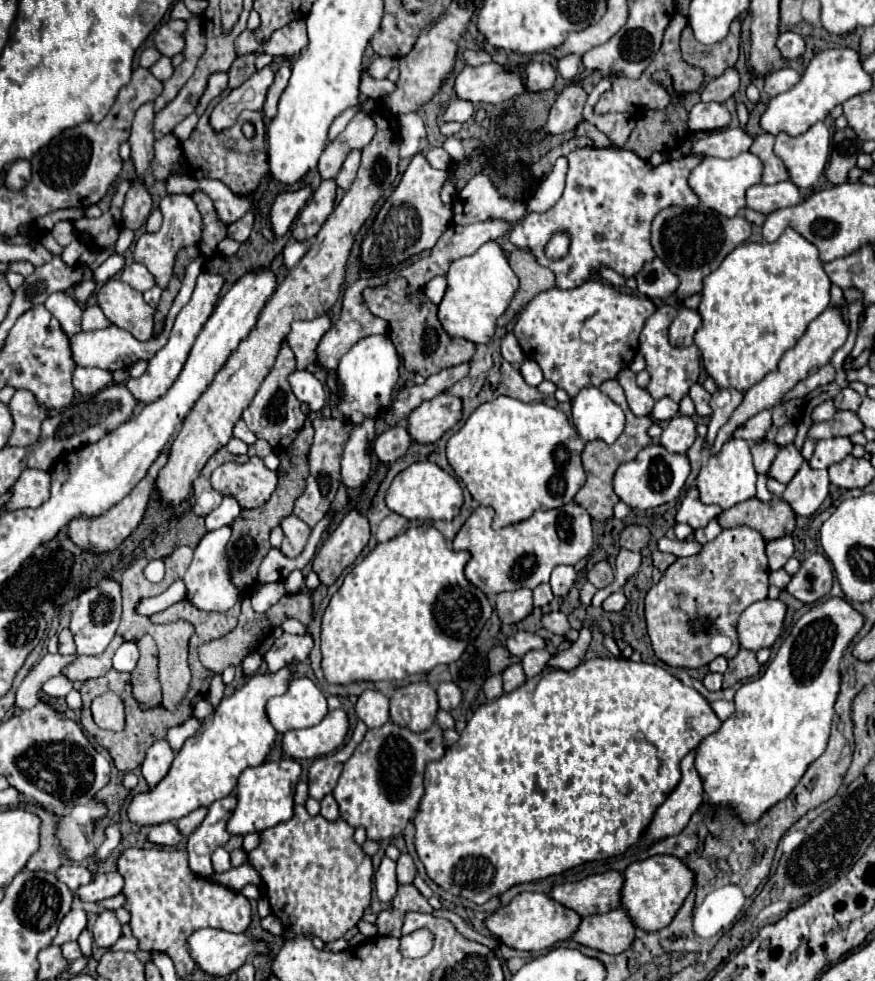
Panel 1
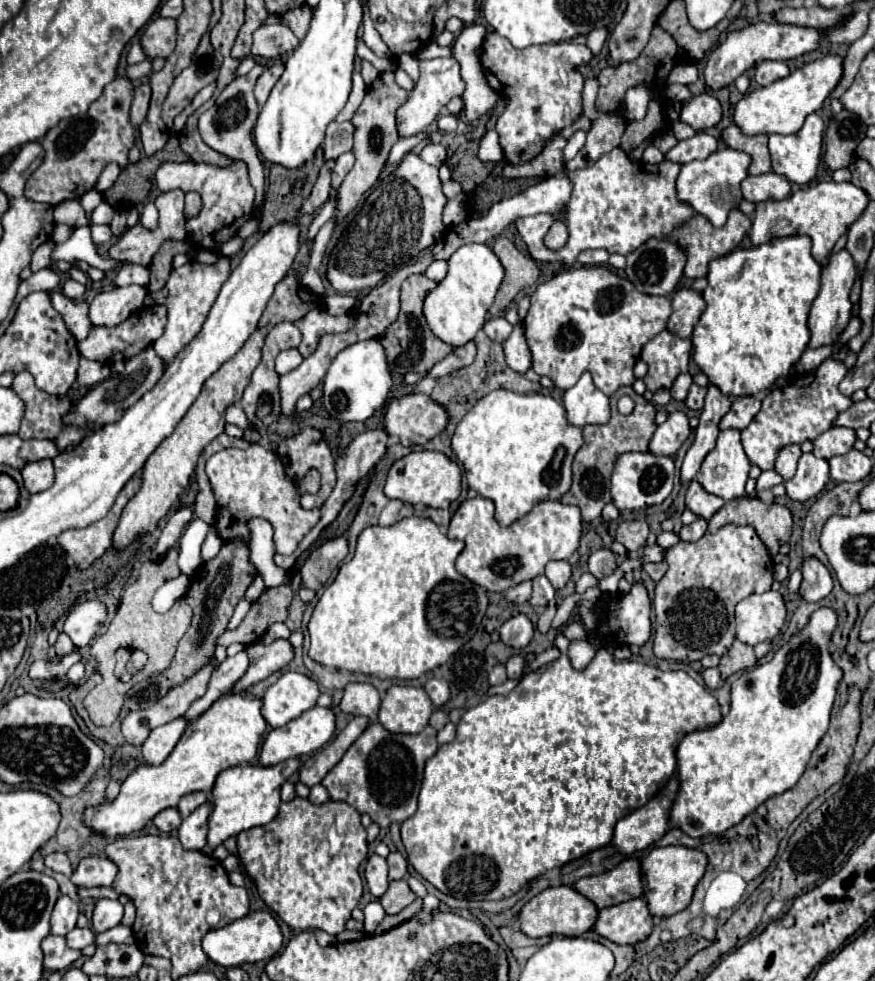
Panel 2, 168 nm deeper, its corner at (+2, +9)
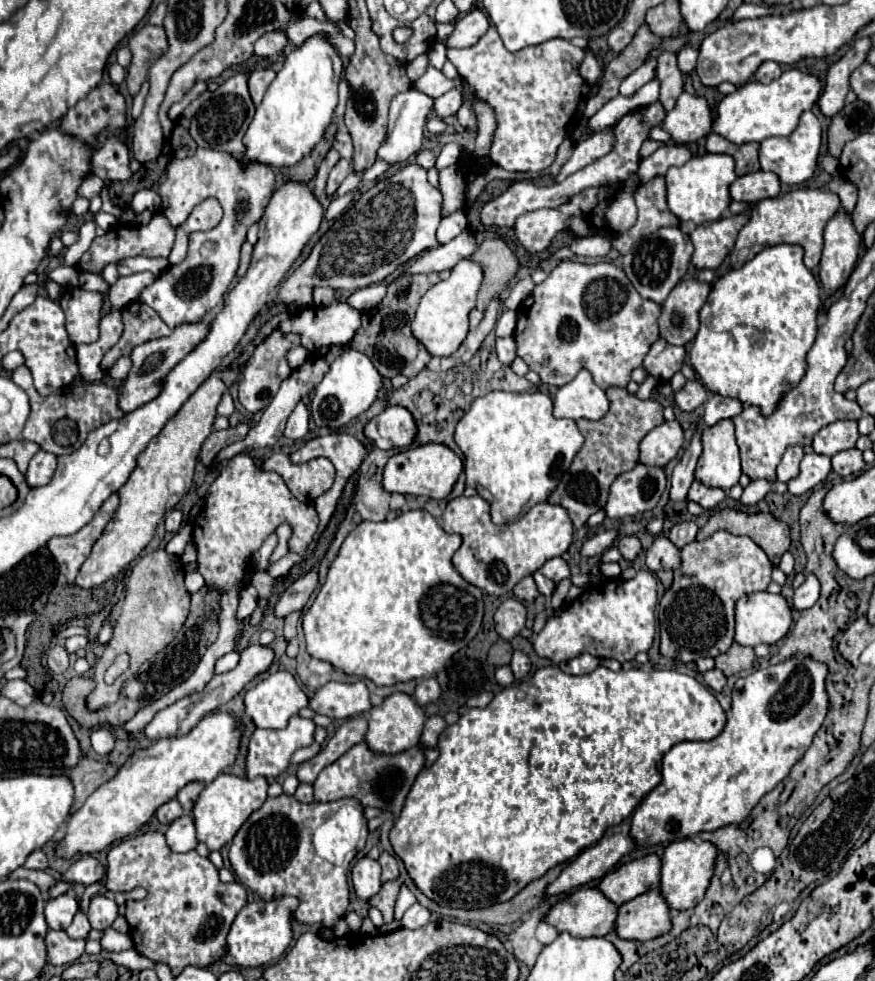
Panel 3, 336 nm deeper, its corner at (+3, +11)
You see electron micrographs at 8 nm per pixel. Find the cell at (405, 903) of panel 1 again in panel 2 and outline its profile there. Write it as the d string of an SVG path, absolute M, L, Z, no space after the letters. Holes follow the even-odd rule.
M400 879L400 881L390 881L388 891L380 897L380 903L388 915L400 913L404 907L408 907L416 899L416 893L410 889L410 885Z

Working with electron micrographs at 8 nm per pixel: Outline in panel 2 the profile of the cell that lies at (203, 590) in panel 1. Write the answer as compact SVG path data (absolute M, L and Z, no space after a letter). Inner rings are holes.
M210 525L210 531L208 531L208 535L206 535L204 543L202 543L202 553L200 553L202 561L210 561L214 555L218 555L220 547L222 547L222 539L220 539L220 535L216 531L216 525Z

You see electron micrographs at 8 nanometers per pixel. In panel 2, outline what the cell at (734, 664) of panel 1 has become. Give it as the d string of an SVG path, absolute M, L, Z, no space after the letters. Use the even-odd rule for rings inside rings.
M734 641L732 649L722 655L720 659L720 673L722 673L722 679L728 679L732 673L736 671L744 671L744 669L750 669L756 665L756 655L754 655L754 649L742 641Z

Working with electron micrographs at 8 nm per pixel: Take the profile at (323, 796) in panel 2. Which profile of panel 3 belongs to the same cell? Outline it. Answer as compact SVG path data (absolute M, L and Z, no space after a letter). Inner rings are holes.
M299 783L295 795L293 795L297 801L301 803L313 803L313 787L309 783Z

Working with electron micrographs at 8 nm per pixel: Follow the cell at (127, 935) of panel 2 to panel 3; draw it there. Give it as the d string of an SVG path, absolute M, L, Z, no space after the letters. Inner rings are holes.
M47 931L45 943L47 943L47 961L51 965L67 965L77 961L85 950L84 945L89 939L101 939L99 931L91 931L87 939L71 939L65 931Z

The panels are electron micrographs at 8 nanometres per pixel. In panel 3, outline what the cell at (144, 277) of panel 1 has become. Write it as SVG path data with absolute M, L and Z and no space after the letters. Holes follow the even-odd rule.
M145 271L145 273L135 273L129 277L119 277L119 281L109 289L109 303L111 309L123 309L131 301L139 299L141 289L151 285L155 281L155 275Z

